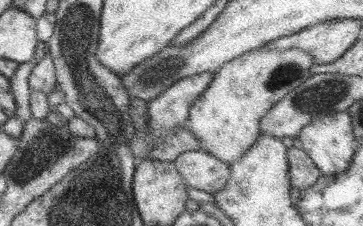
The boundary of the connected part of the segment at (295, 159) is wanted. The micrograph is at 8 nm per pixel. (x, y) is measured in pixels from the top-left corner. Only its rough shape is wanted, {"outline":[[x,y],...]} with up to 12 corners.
{"outline":[[286,149],[290,188],[312,186],[321,175],[302,149]]}

